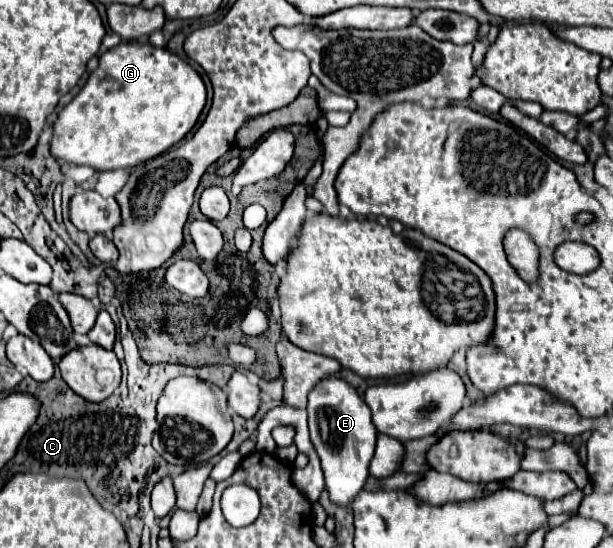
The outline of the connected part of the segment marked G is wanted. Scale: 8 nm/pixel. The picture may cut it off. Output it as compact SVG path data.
M121 41L99 57L99 67L89 75L85 87L59 113L59 119L53 125L51 153L55 159L63 159L73 165L89 165L95 171L135 167L181 141L197 123L205 101L207 89L201 75L179 55L151 43Z

